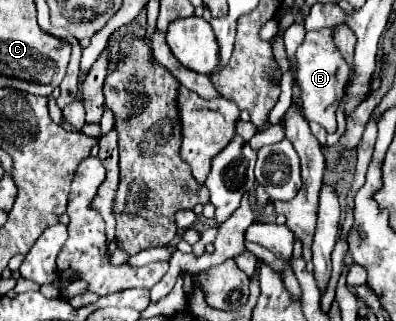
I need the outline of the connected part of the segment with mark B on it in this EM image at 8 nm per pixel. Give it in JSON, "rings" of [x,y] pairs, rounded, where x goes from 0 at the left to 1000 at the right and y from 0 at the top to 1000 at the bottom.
{"rings":[[[818,87],[798,100],[773,100],[768,131],[747,156],[747,262],[763,287],[763,349],[778,380],[803,380],[823,411],[848,405],[848,336],[869,305],[869,268],[884,243],[884,206],[869,193],[859,156],[843,143],[843,93]]]}

